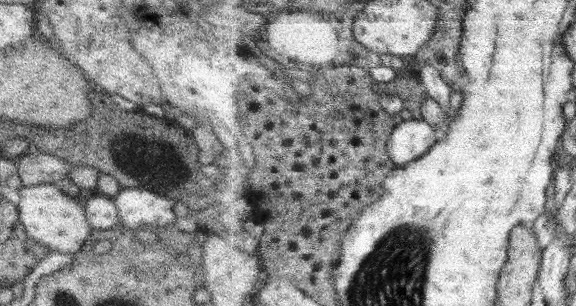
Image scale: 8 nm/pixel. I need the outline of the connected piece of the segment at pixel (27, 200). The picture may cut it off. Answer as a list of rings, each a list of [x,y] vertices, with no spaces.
[[[55,183],[21,186],[18,196],[16,207],[19,224],[23,226],[28,239],[57,253],[73,254],[84,244],[91,231],[91,226],[85,220],[84,208],[73,197],[65,195]]]

